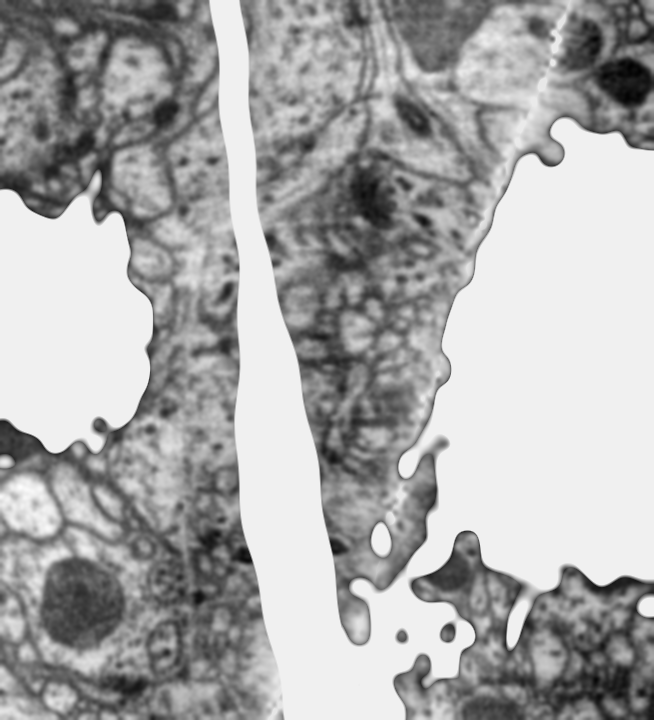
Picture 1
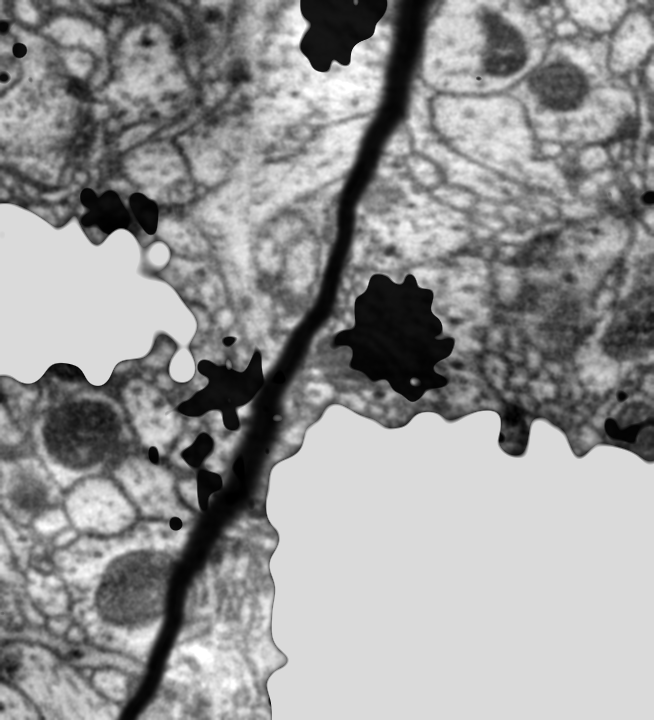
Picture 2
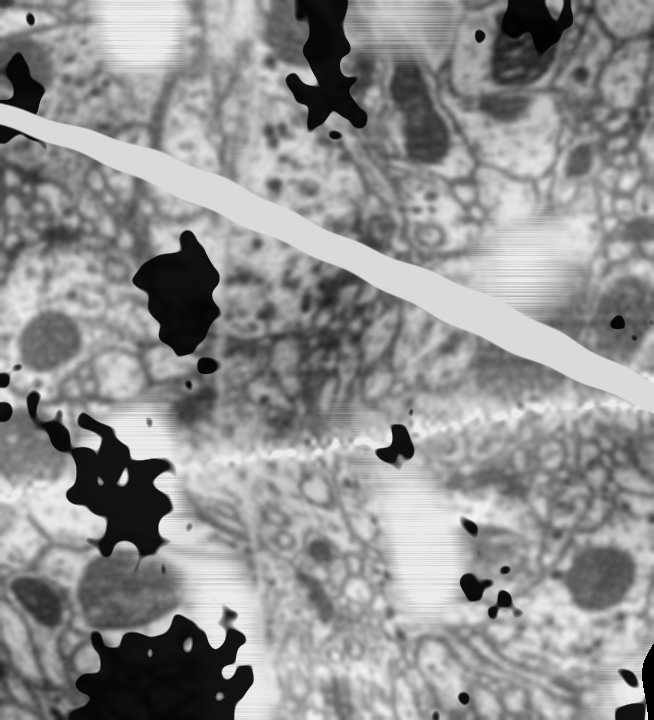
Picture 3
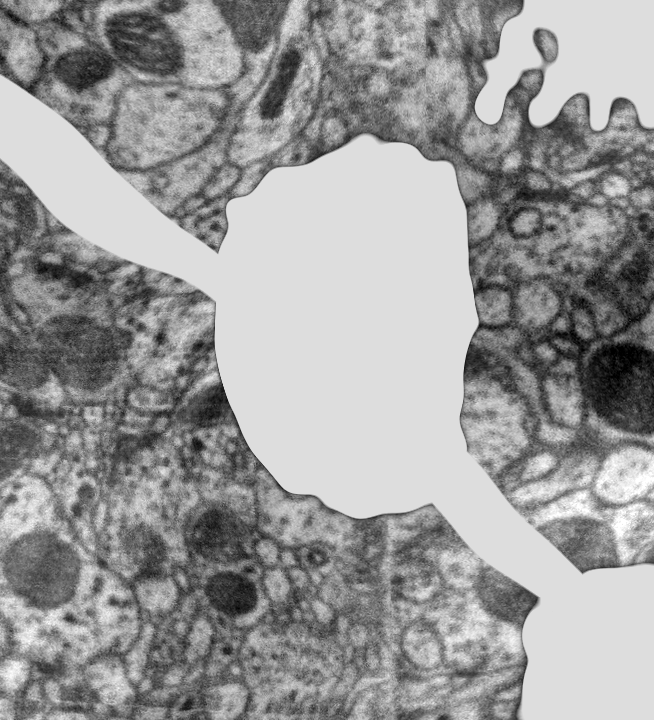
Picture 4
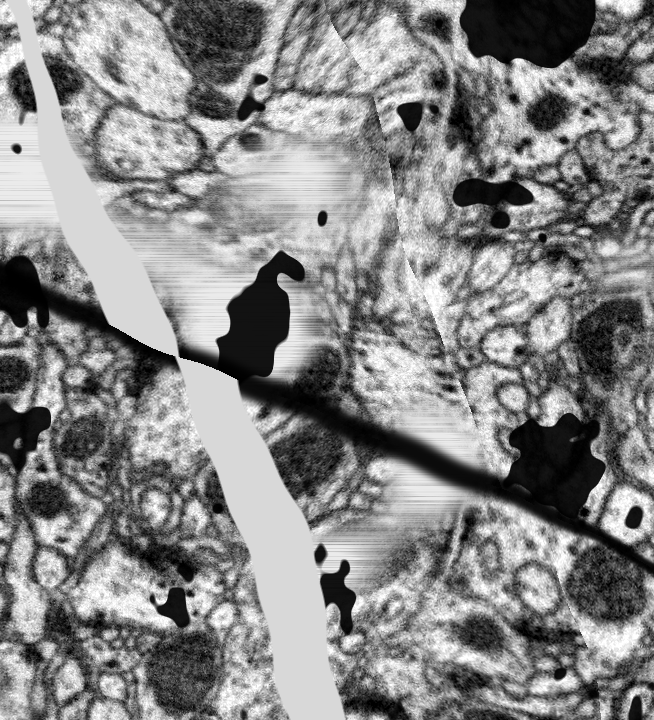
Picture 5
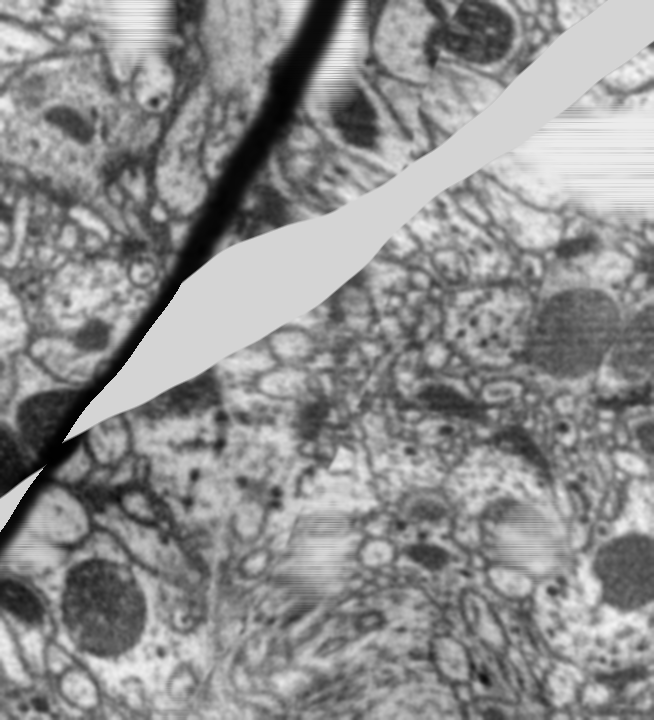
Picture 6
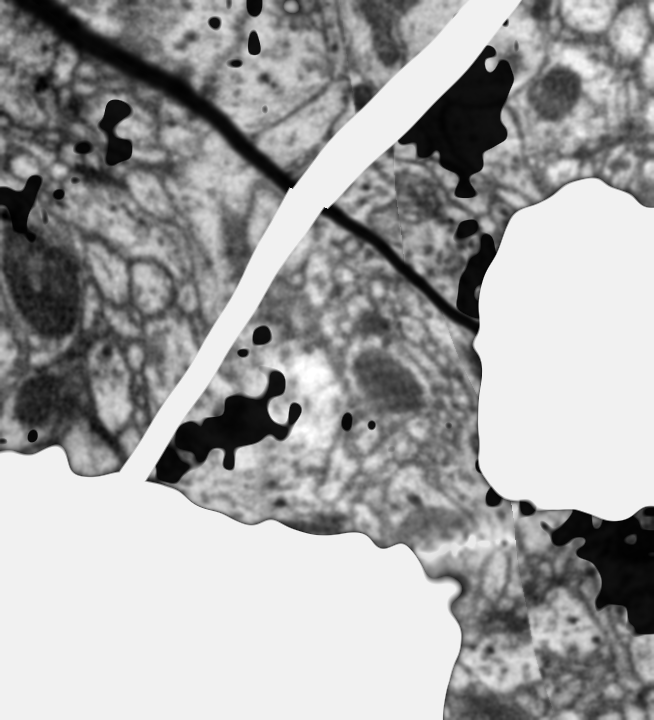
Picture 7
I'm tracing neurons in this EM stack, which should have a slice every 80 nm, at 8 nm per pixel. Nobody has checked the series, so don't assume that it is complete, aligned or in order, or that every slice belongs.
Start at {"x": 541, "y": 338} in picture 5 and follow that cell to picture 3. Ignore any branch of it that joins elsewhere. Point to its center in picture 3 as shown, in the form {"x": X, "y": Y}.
{"x": 120, "y": 380}

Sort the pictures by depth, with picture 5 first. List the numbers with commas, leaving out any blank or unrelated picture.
5, 7, 2, 1, 4, 6, 3

